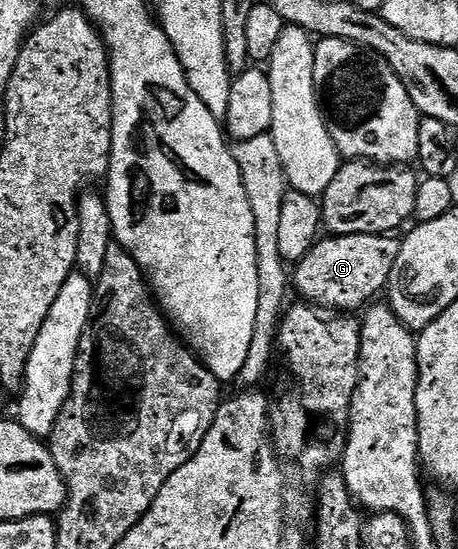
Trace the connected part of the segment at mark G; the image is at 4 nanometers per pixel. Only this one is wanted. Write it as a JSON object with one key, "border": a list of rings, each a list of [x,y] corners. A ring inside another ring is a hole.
{"border":[[[393,234],[326,235],[318,239],[303,259],[296,261],[294,268],[297,269],[291,272],[292,287],[301,295],[298,297],[302,301],[318,309],[336,310],[341,314],[356,313],[356,308],[364,309],[374,299],[372,296],[376,292],[386,291],[400,249],[401,240]]]}

